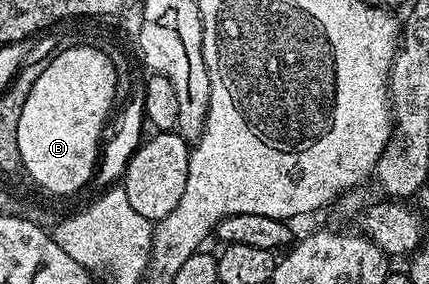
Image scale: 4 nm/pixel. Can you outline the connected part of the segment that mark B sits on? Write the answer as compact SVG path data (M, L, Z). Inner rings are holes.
M70 47L51 58L43 66L40 80L36 80L36 84L32 84L32 92L28 92L28 100L24 100L20 128L16 128L22 170L25 171L35 187L41 188L50 196L74 194L79 186L85 184L86 179L89 181L95 177L96 163L100 158L100 143L104 138L102 125L105 124L106 117L110 114L110 105L115 105L116 84L117 74L114 71L112 60L105 52L95 47Z

